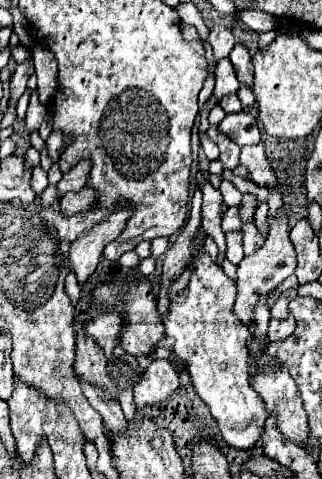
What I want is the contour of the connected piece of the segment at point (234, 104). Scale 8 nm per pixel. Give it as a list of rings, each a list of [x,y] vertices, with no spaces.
[[[224,96],[224,100],[220,100],[220,106],[224,108],[226,114],[230,114],[230,112],[242,112],[242,104],[240,104],[238,96]]]

